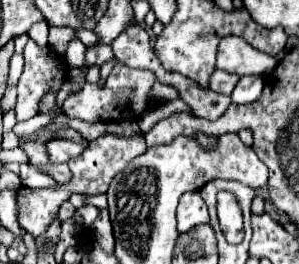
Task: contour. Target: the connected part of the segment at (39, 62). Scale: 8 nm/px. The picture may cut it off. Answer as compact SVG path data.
M29 39L25 45L25 69L19 79L19 97L17 97L17 121L27 121L39 115L39 103L45 93L61 91L67 73L65 59L57 55L51 47L39 47Z

